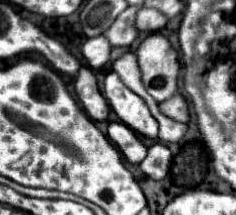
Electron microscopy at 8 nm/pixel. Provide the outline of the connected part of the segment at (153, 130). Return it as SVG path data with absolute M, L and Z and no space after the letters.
M113 70L105 76L105 98L109 106L117 112L119 120L131 126L131 130L147 138L157 138L159 124L149 112L145 100L131 92Z

